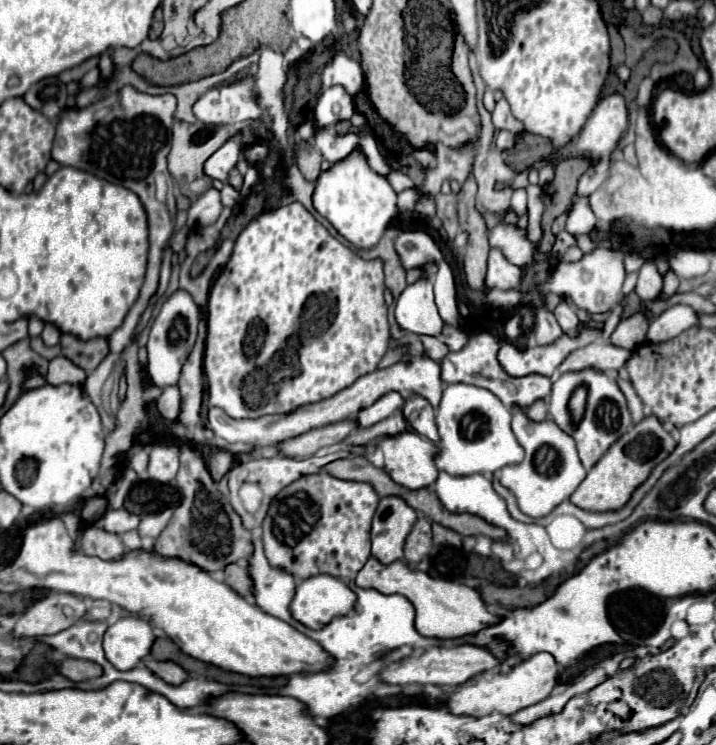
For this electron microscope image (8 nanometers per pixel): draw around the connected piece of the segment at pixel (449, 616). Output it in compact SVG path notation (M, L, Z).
M370 557L368 563L356 577L356 585L364 589L376 589L384 595L404 595L416 609L416 629L424 637L436 639L460 639L466 635L476 635L478 631L492 627L500 621L498 615L490 613L480 597L480 591L468 585L452 583L446 579L434 579L428 573L410 569L404 561L394 561L382 565L378 559Z

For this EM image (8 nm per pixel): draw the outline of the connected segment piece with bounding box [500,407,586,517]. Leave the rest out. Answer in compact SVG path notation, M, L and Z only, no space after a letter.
M514 407L512 413L512 429L518 443L526 451L526 457L518 465L504 467L500 471L500 483L516 495L522 513L530 517L546 517L556 505L566 501L576 491L586 477L586 469L580 463L574 439L558 429L556 423L532 423L518 407Z

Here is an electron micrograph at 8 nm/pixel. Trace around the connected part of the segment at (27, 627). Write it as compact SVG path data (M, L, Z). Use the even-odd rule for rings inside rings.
M50 593L36 601L12 629L12 637L42 637L54 635L72 627L86 613L84 601L72 593Z

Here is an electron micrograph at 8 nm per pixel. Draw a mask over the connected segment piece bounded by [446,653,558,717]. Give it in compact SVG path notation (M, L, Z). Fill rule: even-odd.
M536 653L534 657L518 663L508 673L496 673L490 681L478 679L476 685L468 687L456 687L452 689L452 695L446 699L446 705L456 715L488 715L492 711L500 711L504 715L512 715L524 707L530 707L550 695L550 691L556 685L556 661L550 653Z

